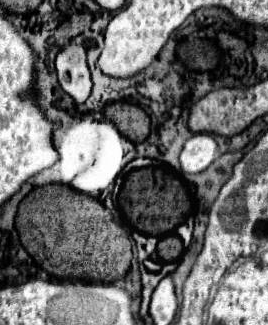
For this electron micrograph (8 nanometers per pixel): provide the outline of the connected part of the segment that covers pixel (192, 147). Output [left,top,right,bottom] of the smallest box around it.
[181,133,217,175]

